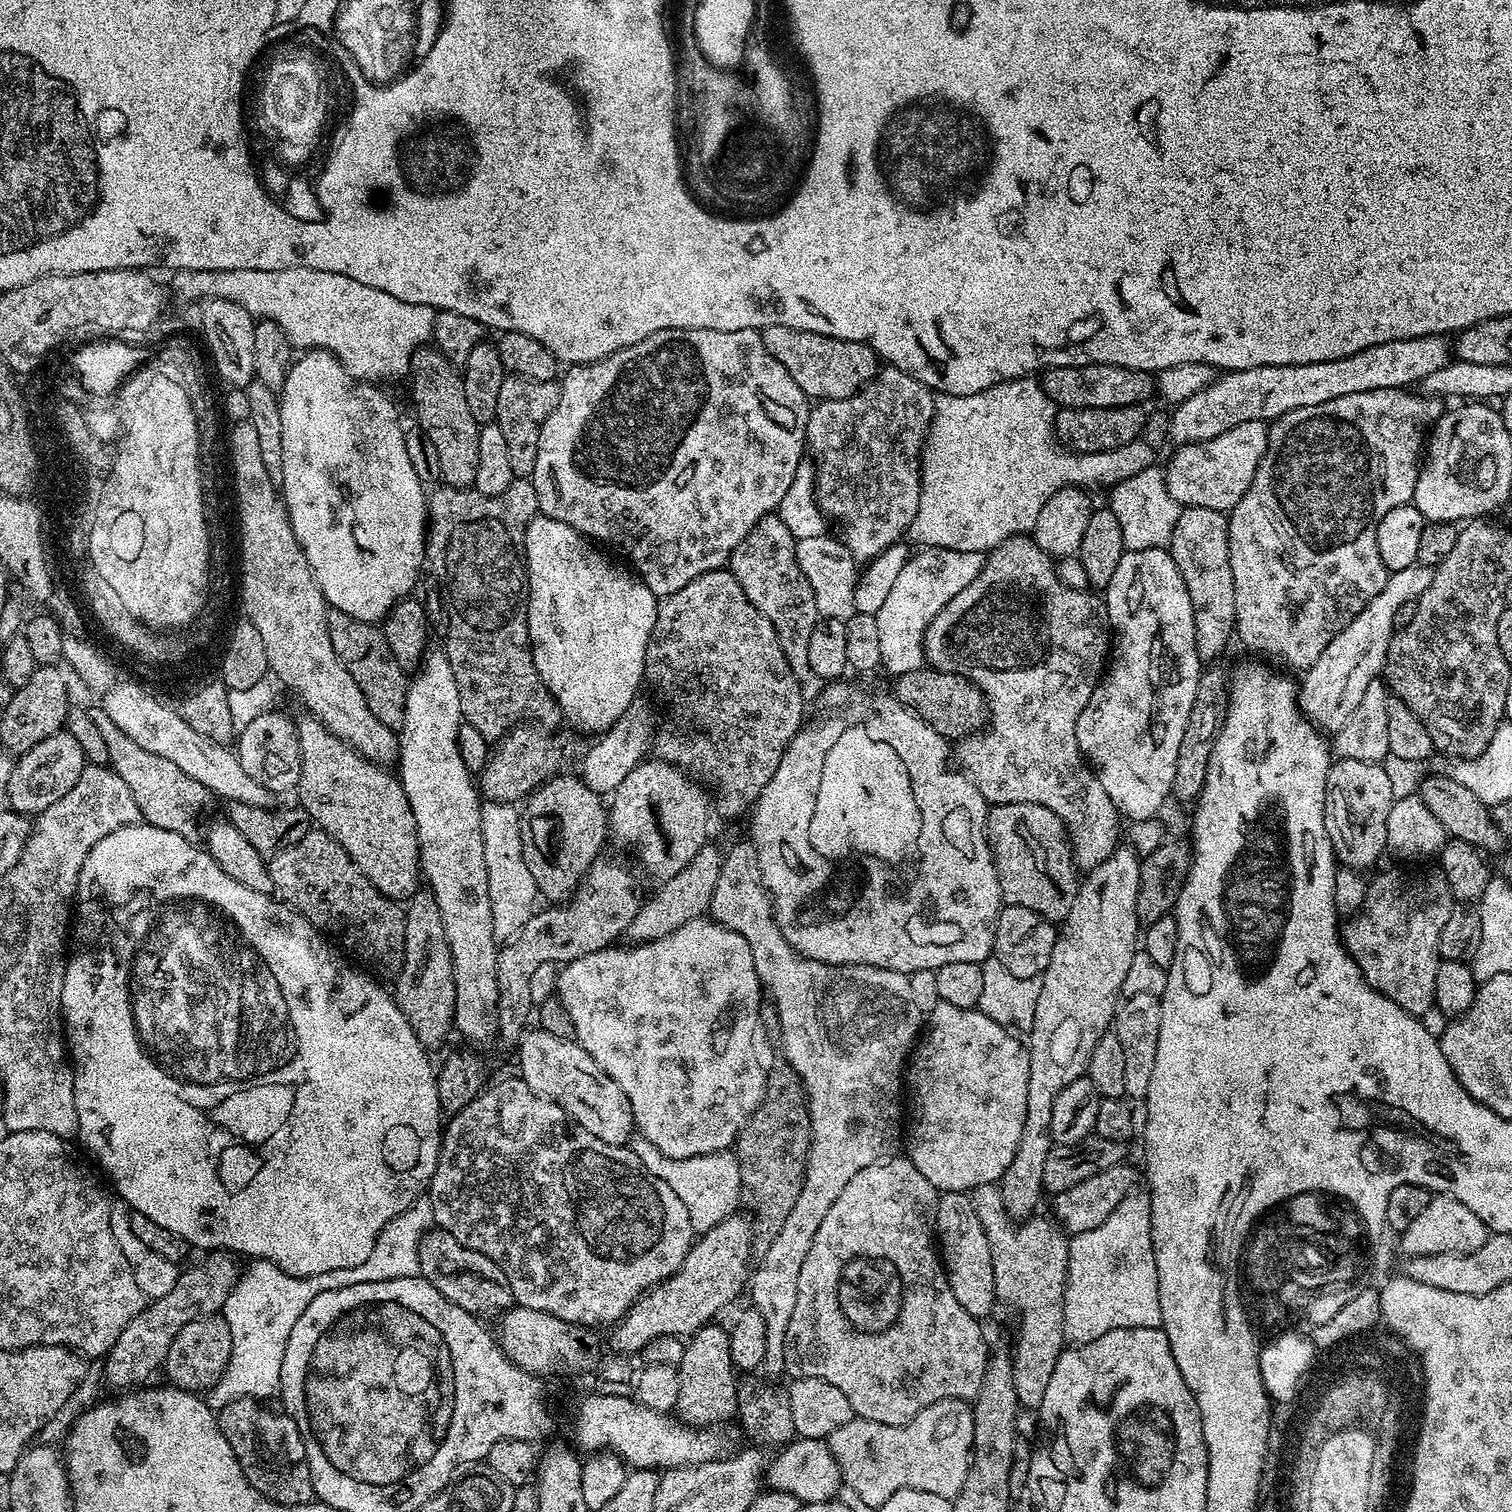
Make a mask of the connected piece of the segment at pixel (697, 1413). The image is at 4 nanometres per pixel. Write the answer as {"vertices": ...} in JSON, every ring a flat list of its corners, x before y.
{"vertices":[[716,1322,706,1324,693,1336,687,1337,678,1365,678,1402,674,1412,683,1423,693,1428,720,1426,716,1424,736,1416,738,1372,730,1354,729,1329,719,1328,718,1325]]}

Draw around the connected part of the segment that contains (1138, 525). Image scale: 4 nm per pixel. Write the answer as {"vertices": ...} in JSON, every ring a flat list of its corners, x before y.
{"vertices":[[1151,466,1128,477,1111,489,1110,507,1122,526,1122,538,1129,549,1164,548,1171,541,1182,505,1168,493,1164,468]]}

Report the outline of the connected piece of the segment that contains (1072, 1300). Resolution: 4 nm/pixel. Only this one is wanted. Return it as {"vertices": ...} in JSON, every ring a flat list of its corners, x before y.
{"vertices":[[1136,1194,1124,1197,1120,1205,1112,1211,1110,1216,1092,1230,1077,1232,1068,1242,1068,1280,1064,1284,1064,1335,1076,1344,1088,1344,1094,1338,1106,1334,1110,1330,1119,1328,1159,1328,1162,1325,1162,1306,1158,1298,1158,1266,1154,1262,1154,1246,1152,1245,1152,1223,1148,1213,1148,1200,1139,1200]]}

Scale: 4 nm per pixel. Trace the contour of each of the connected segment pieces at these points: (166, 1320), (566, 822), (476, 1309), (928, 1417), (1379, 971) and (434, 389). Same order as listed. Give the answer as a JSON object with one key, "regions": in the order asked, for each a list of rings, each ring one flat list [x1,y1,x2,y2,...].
{"regions":[[[212,1250,201,1264,193,1268,184,1268,180,1273,178,1282,174,1282,174,1290,165,1294,163,1298,151,1301,118,1334,118,1342,108,1352,102,1364,102,1380,106,1385,116,1390,132,1390,137,1386,144,1386,155,1372,159,1373,164,1366,164,1359,170,1350,170,1342,186,1326,186,1322,194,1322,203,1316,215,1316,223,1309,226,1298,230,1298,230,1290,240,1280,242,1275,242,1264,235,1255,227,1250]],[[565,774,539,785,529,795,524,813,528,838,522,846,522,863,532,872,539,891,552,899,549,901,567,901,589,866,601,855,604,840,608,838,607,811,601,800,599,793,585,786,583,779]],[[430,1230,420,1243,420,1276,432,1283,450,1302,477,1318,485,1318,491,1312,497,1314,513,1307,512,1291,504,1271,486,1254,467,1248,443,1230]],[[949,1398,926,1406,926,1410,905,1424,883,1424,854,1418,846,1422,846,1426,838,1426,838,1430,831,1432,826,1443,838,1462,843,1483,856,1491,862,1503,876,1510,882,1502,886,1502,886,1498,890,1498,890,1494,898,1494,898,1490,903,1488,926,1490,930,1494,955,1498,958,1490,962,1490,962,1482,966,1482,968,1467,972,1464,973,1438,974,1418,969,1401]],[[1432,866,1425,872,1396,868,1368,884,1364,905,1342,924,1344,948,1376,992,1398,1002,1411,1016,1423,1017,1435,1001,1435,975,1441,962,1440,935,1454,907,1446,874]],[[421,346,412,355,410,381,412,404,416,407,415,423,434,442,443,483,449,488,471,489,476,482,478,438,481,425,470,414,466,390,457,365,435,346]]]}

